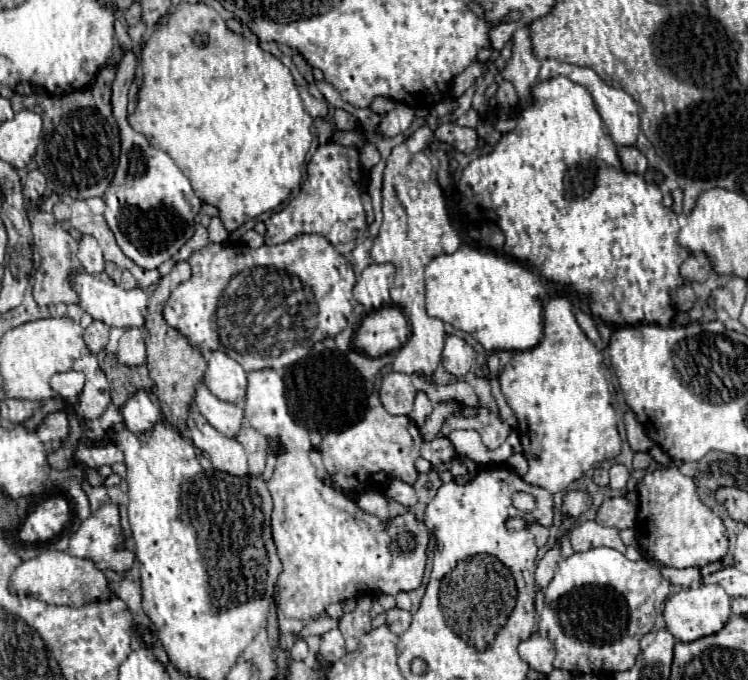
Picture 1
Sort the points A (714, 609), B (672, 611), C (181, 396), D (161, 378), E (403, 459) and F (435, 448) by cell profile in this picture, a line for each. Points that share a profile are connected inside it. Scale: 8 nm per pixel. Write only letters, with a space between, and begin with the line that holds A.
A B
C D
E
F

